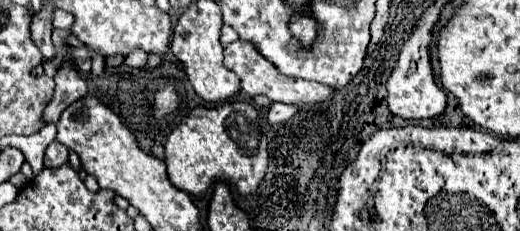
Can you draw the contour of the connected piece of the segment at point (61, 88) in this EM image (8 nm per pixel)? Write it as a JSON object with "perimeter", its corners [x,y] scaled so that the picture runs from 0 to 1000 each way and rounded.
{"perimeter":[[[129,264],[121,290],[110,299],[106,325],[106,403],[94,455],[87,463],[79,515],[83,532],[110,532],[117,489],[144,437],[152,437],[160,411],[167,411],[167,359],[152,333],[152,316],[140,290],[140,264]]]}

